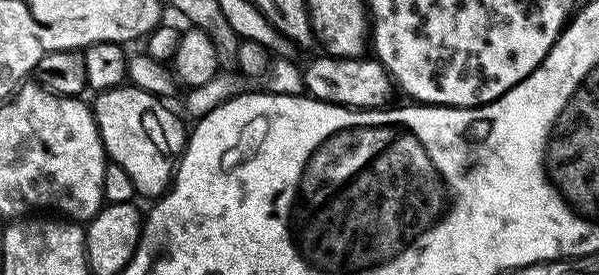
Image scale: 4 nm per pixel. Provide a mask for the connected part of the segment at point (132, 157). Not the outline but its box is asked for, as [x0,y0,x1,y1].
[93,84,187,200]

